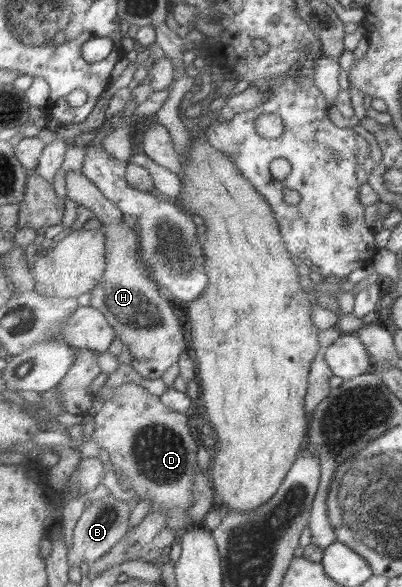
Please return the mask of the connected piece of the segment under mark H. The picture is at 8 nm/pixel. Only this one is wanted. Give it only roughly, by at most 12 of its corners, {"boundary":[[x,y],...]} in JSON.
{"boundary":[[82,171],[67,195],[101,221],[92,290],[145,379],[188,351],[183,320],[141,257],[138,229]]}

